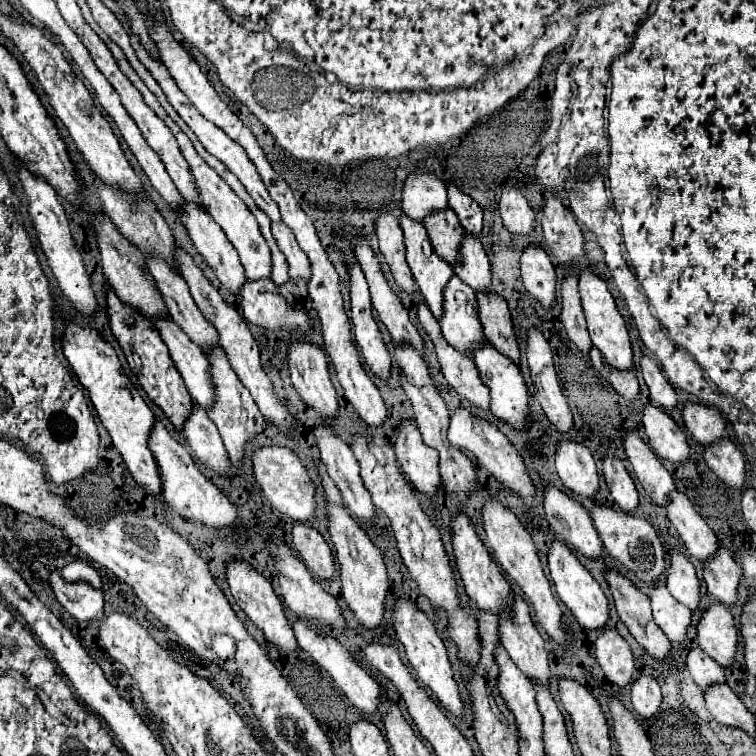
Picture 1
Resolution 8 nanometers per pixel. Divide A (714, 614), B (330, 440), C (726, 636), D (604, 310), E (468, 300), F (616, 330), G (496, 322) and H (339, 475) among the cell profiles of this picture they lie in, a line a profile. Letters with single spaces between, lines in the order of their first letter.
A C
B H
D F
E
G

